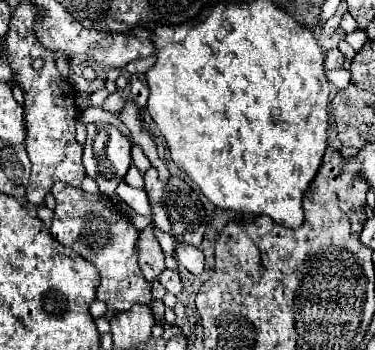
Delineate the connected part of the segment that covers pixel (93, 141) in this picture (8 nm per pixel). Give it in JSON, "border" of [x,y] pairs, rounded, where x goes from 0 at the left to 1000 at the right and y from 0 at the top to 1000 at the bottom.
{"border":[[[232,354],[221,469],[232,503],[264,526],[264,549],[307,560],[307,537],[349,469],[349,400],[296,354]]]}

